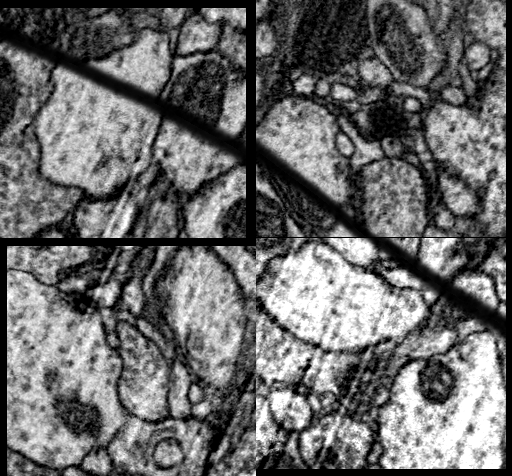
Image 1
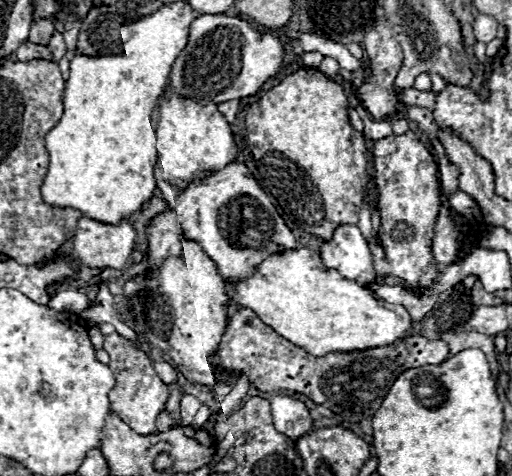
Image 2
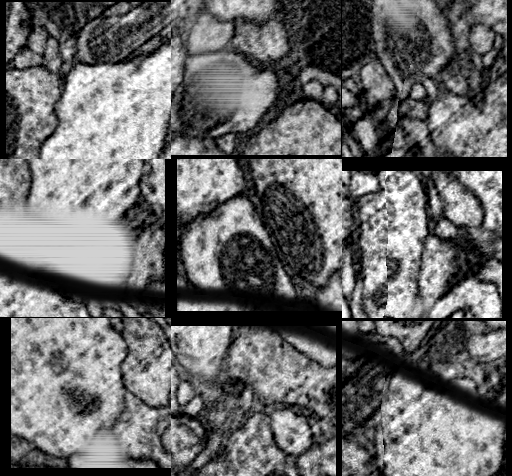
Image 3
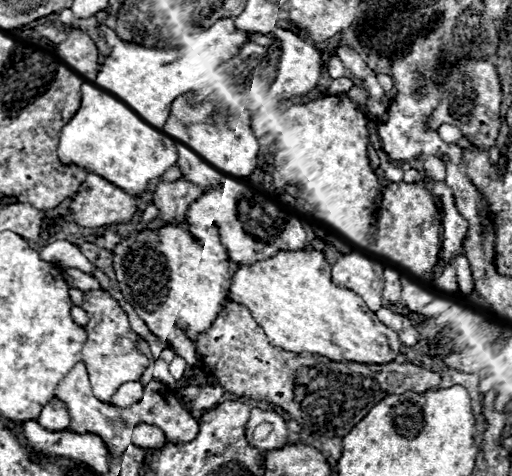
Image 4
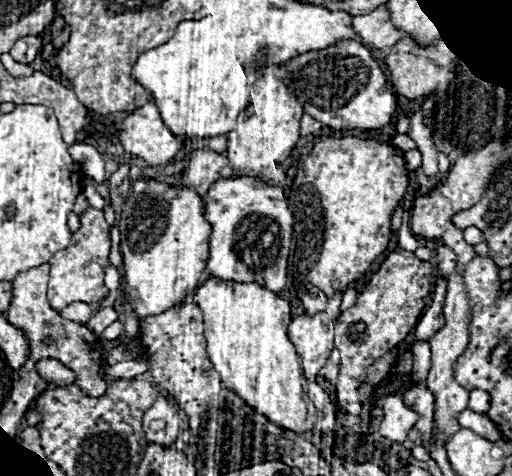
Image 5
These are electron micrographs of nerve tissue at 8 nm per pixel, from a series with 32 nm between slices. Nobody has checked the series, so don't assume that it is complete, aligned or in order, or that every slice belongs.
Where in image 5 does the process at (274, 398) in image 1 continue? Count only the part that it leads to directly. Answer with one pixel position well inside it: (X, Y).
(161, 424)

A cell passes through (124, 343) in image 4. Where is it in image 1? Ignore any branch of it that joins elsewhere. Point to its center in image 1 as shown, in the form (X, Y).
(144, 388)

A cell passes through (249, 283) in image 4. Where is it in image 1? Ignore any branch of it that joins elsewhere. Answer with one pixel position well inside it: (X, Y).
(340, 307)

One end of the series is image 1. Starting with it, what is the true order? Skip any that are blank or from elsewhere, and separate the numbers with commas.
1, 3, 2, 5, 4

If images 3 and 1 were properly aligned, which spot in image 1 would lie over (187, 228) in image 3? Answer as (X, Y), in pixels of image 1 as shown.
(189, 196)

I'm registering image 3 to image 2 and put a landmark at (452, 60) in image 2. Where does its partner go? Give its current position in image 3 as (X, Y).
(448, 69)

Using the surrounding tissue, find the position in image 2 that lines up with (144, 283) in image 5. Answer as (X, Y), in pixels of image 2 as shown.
(195, 355)

